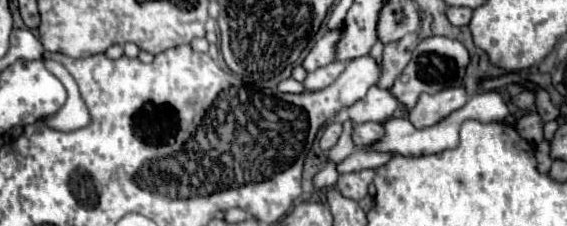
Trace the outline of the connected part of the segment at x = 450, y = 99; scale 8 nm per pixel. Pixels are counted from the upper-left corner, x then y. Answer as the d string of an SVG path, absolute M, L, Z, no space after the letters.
M464 86L444 88L444 92L436 92L436 94L422 94L418 98L418 104L410 110L408 120L416 128L426 128L440 122L450 112L462 108L466 102L468 102L468 94Z

